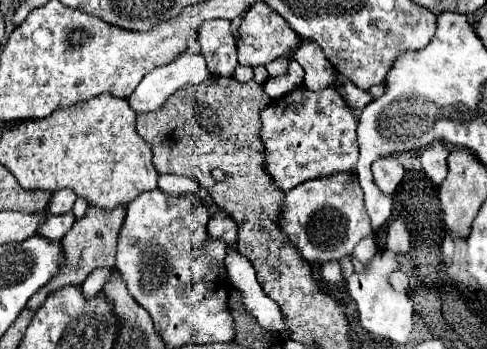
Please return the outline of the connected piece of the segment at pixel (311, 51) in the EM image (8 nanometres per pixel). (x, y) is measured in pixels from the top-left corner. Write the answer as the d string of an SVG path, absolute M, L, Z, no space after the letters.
M303 40L303 44L293 54L293 58L305 70L305 88L323 90L323 88L333 88L335 86L337 72L331 68L323 50L315 42Z

